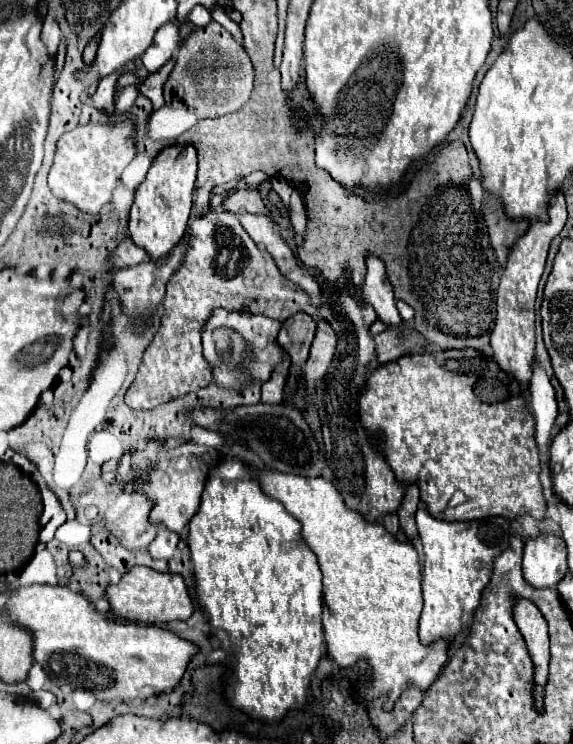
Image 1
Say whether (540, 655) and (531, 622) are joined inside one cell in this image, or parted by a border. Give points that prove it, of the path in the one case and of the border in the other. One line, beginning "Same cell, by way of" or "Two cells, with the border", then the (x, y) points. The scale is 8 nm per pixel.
Same cell, by way of (535, 637)

